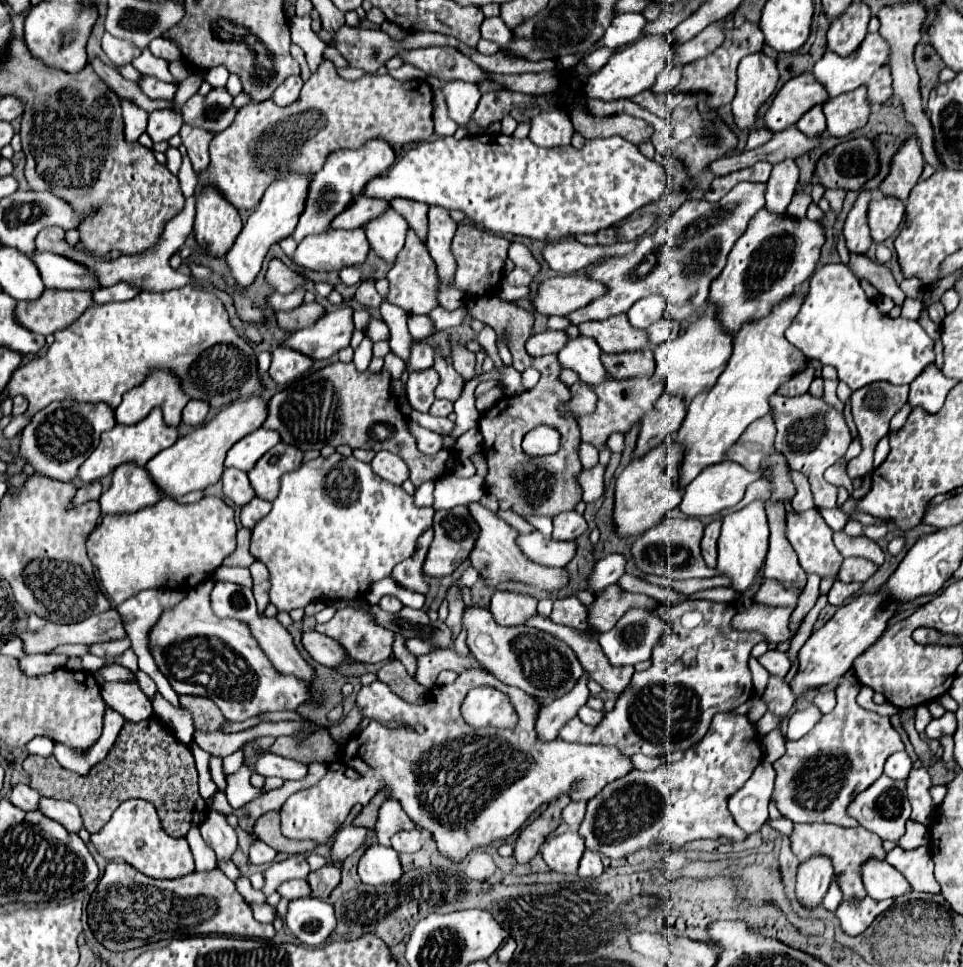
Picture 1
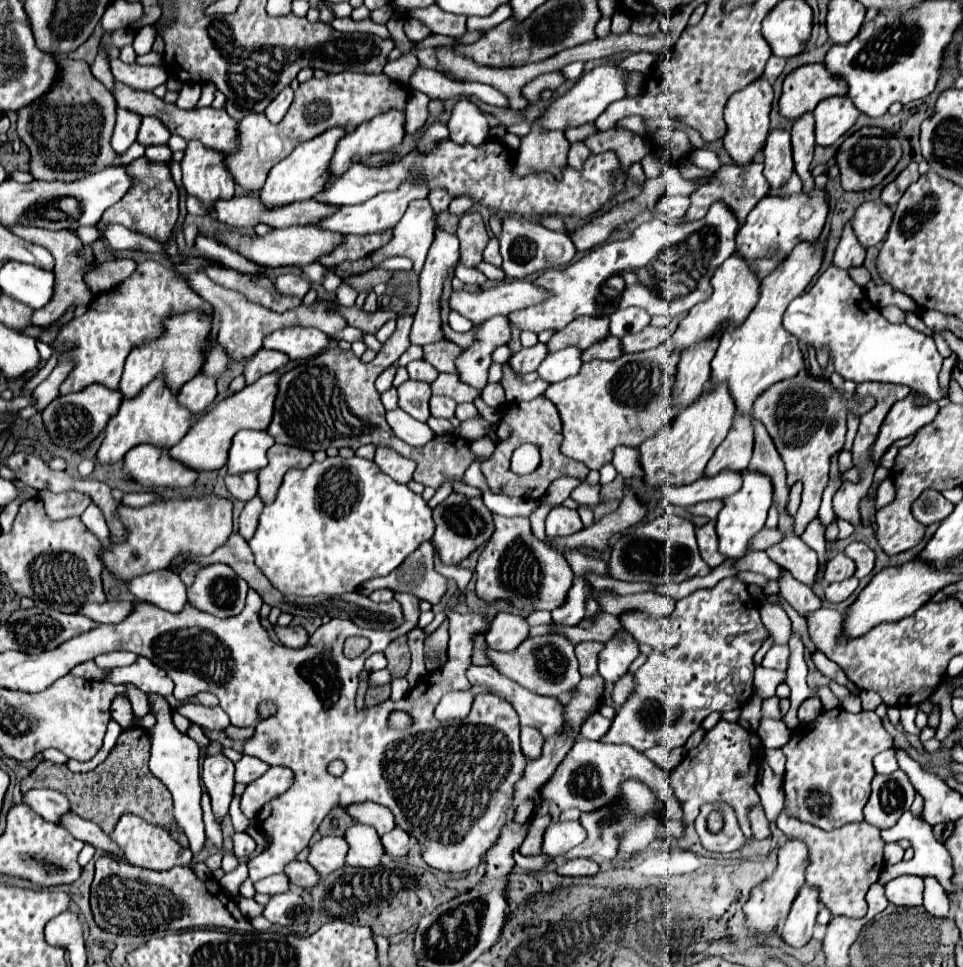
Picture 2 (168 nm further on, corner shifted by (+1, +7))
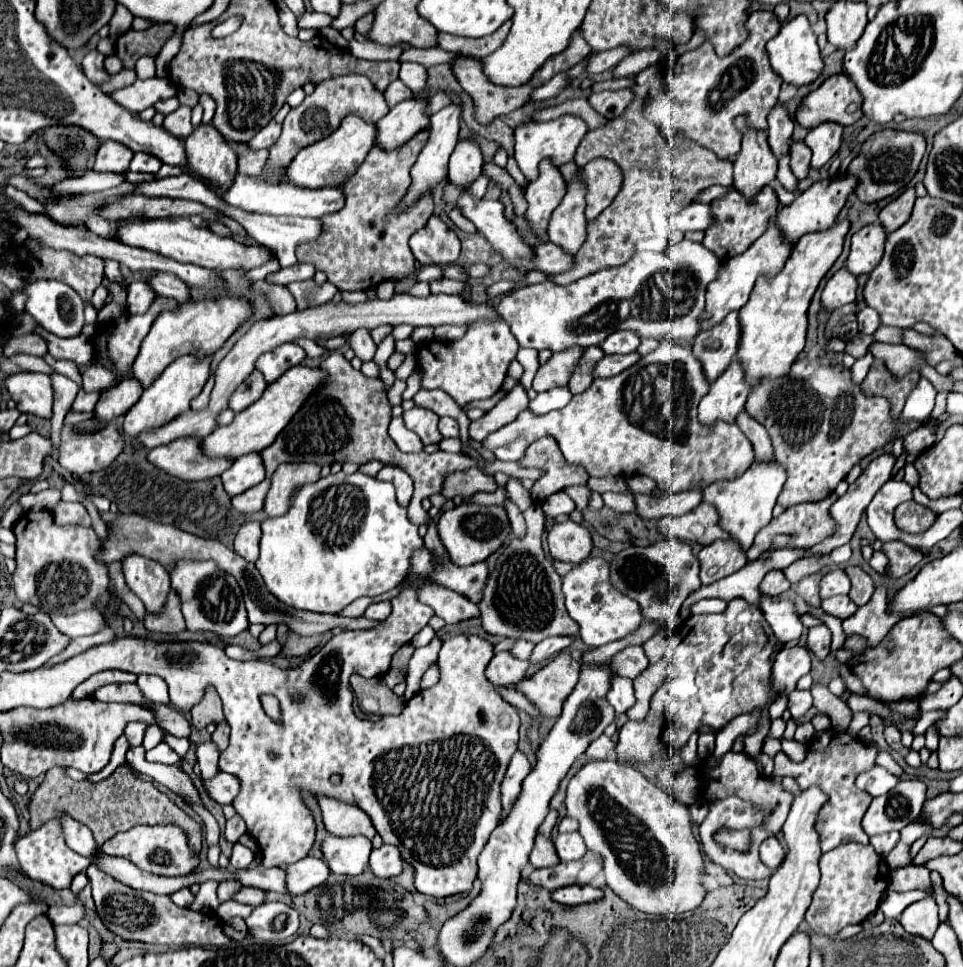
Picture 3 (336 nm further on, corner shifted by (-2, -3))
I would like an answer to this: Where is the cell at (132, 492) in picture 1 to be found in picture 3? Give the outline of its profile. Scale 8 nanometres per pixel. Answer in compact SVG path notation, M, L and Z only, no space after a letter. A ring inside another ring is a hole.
M184 438L148 450L148 462L180 480L210 480L220 476L232 460L210 460L200 452L200 440Z

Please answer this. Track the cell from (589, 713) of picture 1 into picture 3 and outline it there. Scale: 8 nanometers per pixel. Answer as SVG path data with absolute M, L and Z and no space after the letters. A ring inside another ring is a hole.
M598 736L586 750L586 754L592 758L592 760L604 760L608 758L608 754L614 750L614 742L608 738L608 736Z

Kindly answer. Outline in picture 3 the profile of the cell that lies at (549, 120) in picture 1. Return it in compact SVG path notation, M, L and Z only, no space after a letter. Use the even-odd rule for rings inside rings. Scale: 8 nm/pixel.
M544 158L540 162L538 170L540 170L538 178L528 184L526 194L524 194L528 200L526 220L530 222L530 226L536 234L544 234L546 226L548 226L548 216L564 198L566 180L560 174L560 168L554 166L552 160L548 160L548 158Z

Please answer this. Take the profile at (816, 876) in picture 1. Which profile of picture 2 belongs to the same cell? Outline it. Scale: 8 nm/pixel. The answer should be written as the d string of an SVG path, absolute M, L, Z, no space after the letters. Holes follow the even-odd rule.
M803 886L797 900L793 902L791 914L781 928L781 938L785 944L793 948L801 948L811 940L815 918L819 912L819 898L817 890L811 890L809 886Z

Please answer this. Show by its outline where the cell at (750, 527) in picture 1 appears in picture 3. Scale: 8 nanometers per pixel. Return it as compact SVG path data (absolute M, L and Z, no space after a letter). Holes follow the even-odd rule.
M754 462L752 468L748 468L740 478L736 480L718 480L702 490L702 502L712 504L720 514L720 528L728 532L738 544L742 552L748 552L748 548L754 542L754 536L758 530L762 530L772 520L772 508L776 504L778 494L782 492L782 486L786 482L786 472L778 462Z

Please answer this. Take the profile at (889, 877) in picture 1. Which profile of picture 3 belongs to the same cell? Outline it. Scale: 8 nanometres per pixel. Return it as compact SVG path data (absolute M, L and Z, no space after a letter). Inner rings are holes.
M922 898L918 902L912 902L902 914L900 914L900 924L904 930L912 936L924 936L932 938L932 932L936 930L938 920L938 906L934 898Z

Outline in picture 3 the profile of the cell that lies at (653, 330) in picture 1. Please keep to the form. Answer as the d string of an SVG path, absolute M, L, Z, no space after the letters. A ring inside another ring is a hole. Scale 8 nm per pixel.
M632 352L632 354L614 354L614 356L604 356L598 364L596 364L596 370L594 370L594 376L596 378L604 378L604 376L614 376L626 368L630 368L632 364L636 364L642 356L638 352Z

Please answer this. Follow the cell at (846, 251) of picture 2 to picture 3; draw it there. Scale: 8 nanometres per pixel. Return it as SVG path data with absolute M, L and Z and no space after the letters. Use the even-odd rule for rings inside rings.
M844 266L826 282L826 288L822 292L822 306L826 310L836 310L842 304L854 302L856 290L858 290L858 278Z

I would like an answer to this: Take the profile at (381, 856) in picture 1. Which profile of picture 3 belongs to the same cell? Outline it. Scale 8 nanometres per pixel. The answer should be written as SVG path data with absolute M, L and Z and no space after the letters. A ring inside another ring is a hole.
M328 836L322 842L324 858L334 874L350 874L358 876L368 868L372 842L364 836L350 836L350 838L338 838Z

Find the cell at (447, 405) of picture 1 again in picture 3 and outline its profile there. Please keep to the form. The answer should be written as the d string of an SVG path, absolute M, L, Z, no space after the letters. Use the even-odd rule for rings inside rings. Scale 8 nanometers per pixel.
M442 416L440 418L440 432L444 438L456 438L458 436L458 422L450 416Z

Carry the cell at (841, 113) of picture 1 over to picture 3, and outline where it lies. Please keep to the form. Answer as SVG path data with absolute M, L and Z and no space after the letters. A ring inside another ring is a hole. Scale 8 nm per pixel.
M824 122L808 132L804 142L812 148L812 168L822 168L840 148L844 126L836 122Z

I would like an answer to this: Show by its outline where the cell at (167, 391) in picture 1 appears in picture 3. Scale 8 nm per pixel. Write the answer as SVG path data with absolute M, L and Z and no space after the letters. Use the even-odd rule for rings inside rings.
M218 298L210 302L200 300L184 304L176 312L162 312L162 316L158 316L156 322L152 324L148 336L142 340L140 352L132 366L132 378L138 380L142 388L148 388L176 358L184 354L192 354L198 358L214 354L248 316L250 316L248 302L236 298Z

